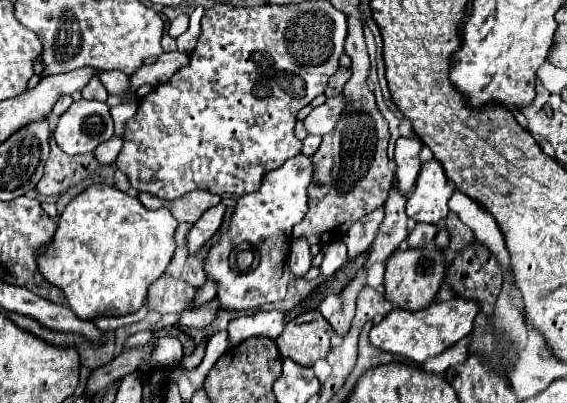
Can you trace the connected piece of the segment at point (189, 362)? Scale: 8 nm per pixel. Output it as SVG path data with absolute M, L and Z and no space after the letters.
M202 340L190 356L184 356L184 358L182 358L180 366L182 366L184 370L194 370L194 368L198 368L198 366L200 366L200 362L202 362L202 358L204 358L206 344L208 344L208 340Z

